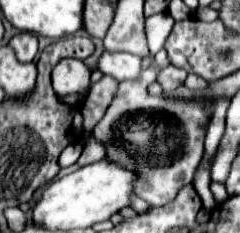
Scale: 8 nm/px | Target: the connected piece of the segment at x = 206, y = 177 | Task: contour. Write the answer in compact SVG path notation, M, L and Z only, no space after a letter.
M200 170L200 172L196 174L196 178L194 178L194 188L196 188L196 192L198 192L204 208L206 208L206 210L212 210L212 208L216 206L216 200L214 200L214 196L212 196L212 192L210 192L210 170L206 170L206 172Z

